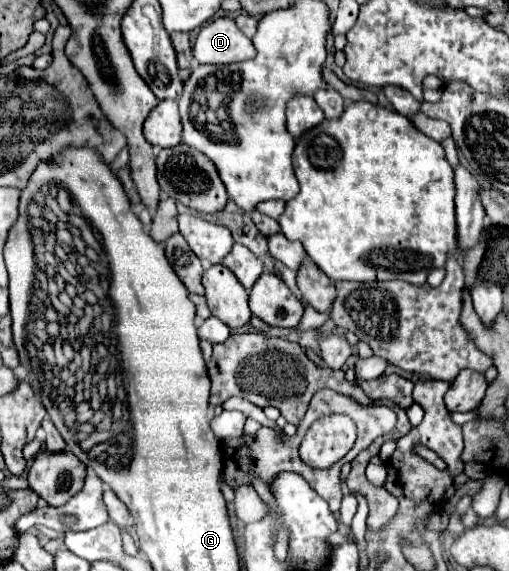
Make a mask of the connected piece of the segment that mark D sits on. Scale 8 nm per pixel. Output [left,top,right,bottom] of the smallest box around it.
[193,16,253,64]

